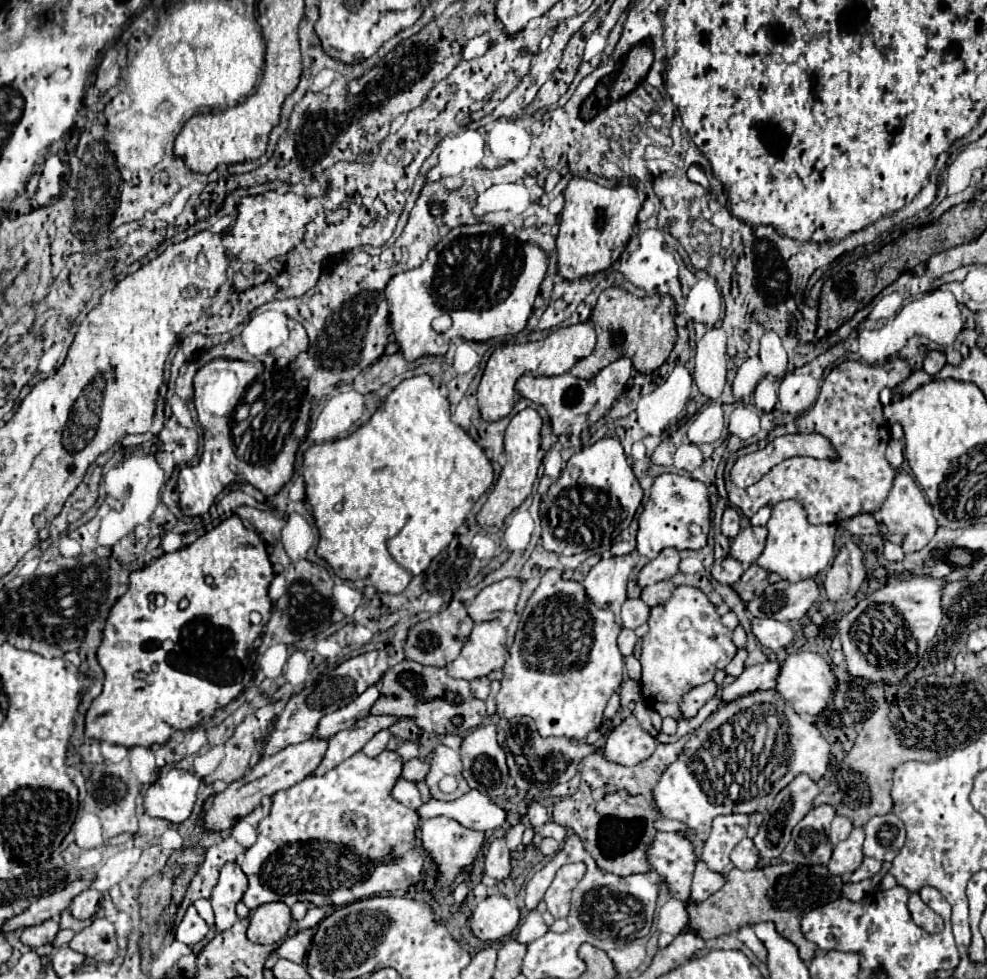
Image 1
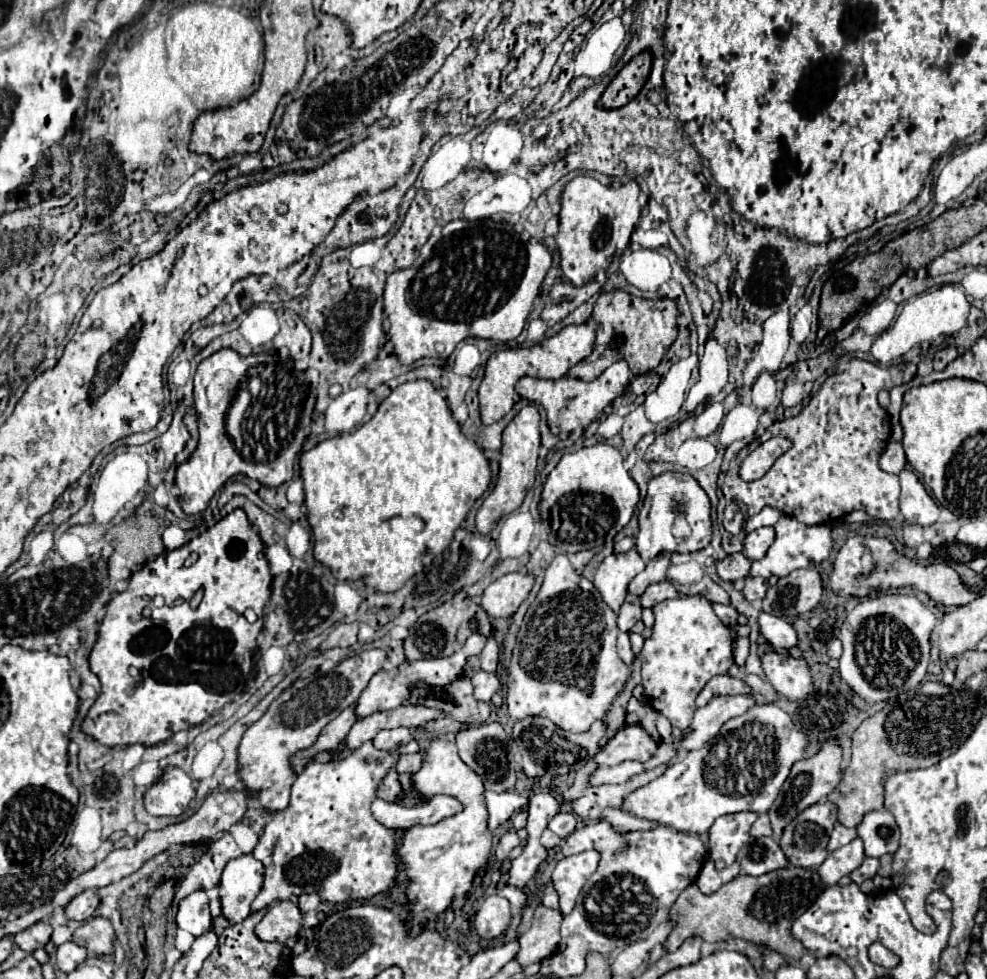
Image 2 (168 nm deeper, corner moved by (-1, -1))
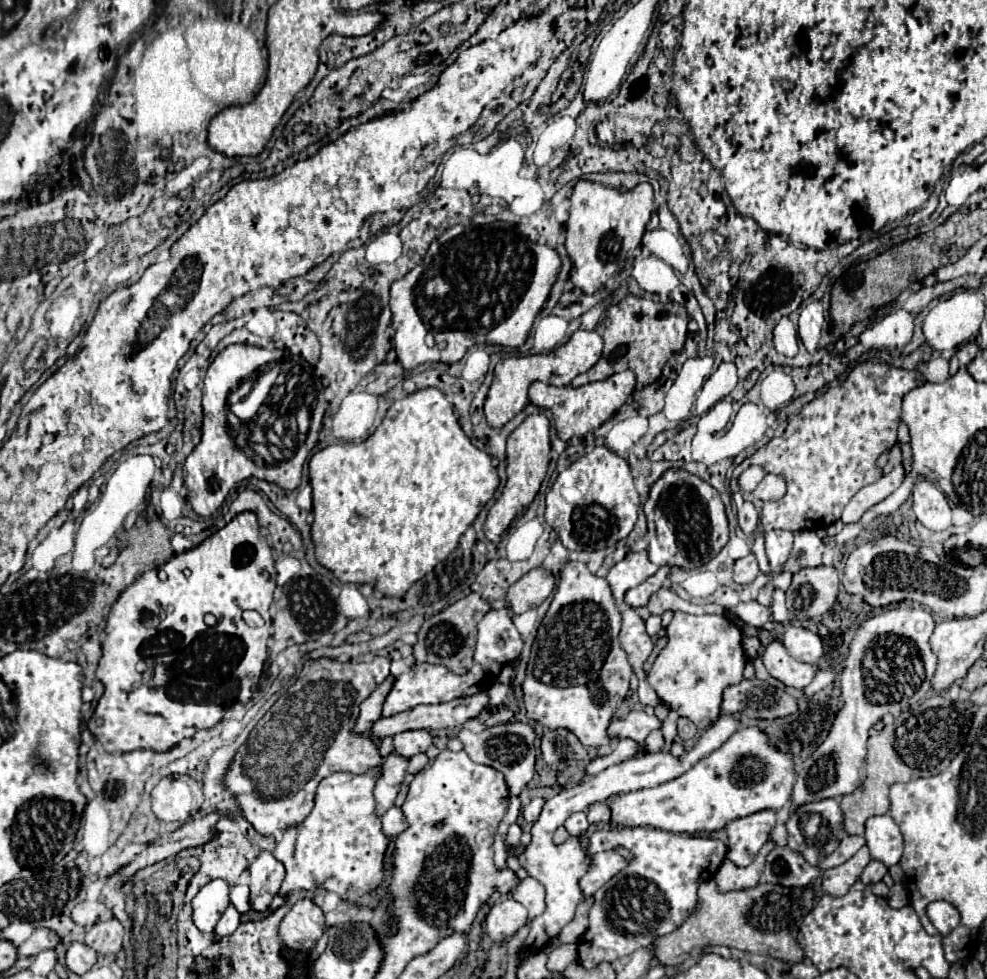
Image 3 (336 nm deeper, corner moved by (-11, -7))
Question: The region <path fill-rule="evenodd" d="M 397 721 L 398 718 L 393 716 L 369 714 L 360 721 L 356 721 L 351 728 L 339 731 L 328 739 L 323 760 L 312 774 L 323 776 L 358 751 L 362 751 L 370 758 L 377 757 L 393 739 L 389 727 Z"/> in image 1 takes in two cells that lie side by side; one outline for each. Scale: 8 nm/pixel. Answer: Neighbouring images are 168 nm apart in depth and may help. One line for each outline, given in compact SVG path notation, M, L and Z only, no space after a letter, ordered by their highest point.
M388 715L364 717L356 721L349 729L345 729L328 739L326 753L313 775L323 776L334 769L345 759L349 759L363 749L364 745L379 731L388 729L398 721L398 718Z
M389 728L383 729L375 734L375 736L373 736L366 745L364 745L361 751L364 755L367 755L367 757L377 757L377 755L386 749L387 744L391 739L393 738L391 732L389 732Z

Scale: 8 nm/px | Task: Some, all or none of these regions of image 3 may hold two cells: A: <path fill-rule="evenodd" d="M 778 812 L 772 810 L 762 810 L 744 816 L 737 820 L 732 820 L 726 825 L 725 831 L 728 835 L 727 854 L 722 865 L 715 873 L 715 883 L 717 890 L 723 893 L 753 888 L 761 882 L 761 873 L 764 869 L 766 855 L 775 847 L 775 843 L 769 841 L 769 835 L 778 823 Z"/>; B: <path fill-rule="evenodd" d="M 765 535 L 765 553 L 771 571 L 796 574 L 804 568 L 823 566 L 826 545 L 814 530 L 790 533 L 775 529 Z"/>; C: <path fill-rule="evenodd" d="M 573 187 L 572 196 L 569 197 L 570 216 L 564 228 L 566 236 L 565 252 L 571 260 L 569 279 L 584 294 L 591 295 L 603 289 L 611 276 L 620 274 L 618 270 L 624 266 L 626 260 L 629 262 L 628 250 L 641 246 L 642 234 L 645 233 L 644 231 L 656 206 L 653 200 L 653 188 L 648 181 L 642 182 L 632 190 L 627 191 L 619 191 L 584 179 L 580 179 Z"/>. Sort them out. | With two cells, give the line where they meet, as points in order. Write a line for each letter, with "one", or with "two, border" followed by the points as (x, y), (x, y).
A: two, border (768, 841), (759, 849), (748, 865), (739, 867), (725, 859)
B: two, border (793, 533), (792, 546), (778, 571)
C: one

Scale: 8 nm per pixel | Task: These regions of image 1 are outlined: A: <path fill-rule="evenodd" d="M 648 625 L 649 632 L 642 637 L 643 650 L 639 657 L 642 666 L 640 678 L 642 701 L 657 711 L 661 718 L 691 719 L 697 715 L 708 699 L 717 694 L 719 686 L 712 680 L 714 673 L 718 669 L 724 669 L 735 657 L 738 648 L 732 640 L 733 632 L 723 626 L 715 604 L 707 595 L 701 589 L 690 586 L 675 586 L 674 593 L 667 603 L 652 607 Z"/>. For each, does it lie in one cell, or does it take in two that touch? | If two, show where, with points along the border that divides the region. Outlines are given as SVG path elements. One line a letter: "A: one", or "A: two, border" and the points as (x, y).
A: two, border (712, 680), (694, 686), (681, 698), (679, 702), (680, 719)

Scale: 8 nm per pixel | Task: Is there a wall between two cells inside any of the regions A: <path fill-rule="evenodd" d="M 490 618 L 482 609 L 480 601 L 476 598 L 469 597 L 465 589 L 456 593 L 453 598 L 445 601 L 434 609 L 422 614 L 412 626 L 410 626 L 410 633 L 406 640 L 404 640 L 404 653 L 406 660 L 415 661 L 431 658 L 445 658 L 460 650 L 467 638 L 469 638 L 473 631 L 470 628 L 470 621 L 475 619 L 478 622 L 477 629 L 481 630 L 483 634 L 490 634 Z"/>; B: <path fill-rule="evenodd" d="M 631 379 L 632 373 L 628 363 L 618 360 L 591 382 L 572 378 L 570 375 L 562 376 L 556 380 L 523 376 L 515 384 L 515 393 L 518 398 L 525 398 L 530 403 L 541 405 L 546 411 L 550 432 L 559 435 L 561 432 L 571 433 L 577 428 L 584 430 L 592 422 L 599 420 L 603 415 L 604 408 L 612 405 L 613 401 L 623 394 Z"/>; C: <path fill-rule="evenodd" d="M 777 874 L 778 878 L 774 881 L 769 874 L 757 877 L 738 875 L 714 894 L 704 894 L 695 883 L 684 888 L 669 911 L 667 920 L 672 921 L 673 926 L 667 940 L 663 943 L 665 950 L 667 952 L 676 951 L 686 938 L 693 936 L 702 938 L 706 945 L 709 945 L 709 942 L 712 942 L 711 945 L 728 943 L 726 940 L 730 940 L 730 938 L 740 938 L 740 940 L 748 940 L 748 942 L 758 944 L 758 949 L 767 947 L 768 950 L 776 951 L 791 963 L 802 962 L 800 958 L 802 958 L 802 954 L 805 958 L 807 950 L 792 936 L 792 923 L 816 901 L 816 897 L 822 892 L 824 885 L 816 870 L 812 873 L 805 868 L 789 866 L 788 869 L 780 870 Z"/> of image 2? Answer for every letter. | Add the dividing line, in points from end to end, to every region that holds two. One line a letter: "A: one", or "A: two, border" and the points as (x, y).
A: one
B: one
C: one

